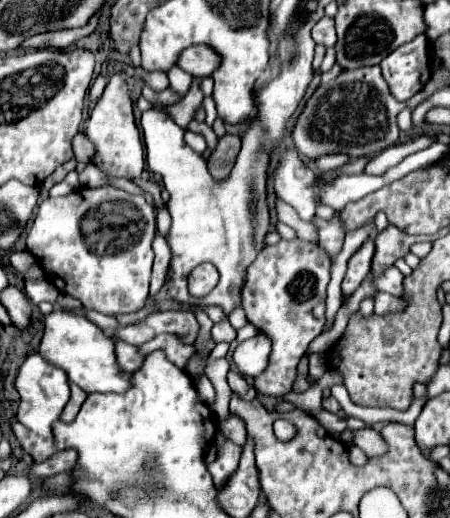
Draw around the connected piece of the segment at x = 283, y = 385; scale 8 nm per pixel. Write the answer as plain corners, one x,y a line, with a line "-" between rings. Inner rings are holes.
280,239
276,245
264,247
262,253
254,259
248,269
248,279
242,289
242,307
246,311
246,319
272,341
270,365
262,371
262,375
254,377
254,389
264,395
284,397
292,391
292,383
296,379
296,365
300,357
306,353
308,343
322,333
324,329
324,303
326,303
326,285
330,281
330,257
314,243
302,239

